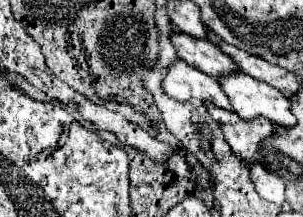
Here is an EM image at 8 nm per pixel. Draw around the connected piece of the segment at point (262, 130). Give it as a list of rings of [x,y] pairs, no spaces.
[[[205,104],[213,120],[219,122],[231,150],[243,160],[243,162],[253,162],[253,164],[263,164],[267,166],[265,158],[261,156],[261,144],[275,134],[275,124],[265,118],[255,118],[255,120],[243,120],[235,112],[221,110],[213,104]]]

